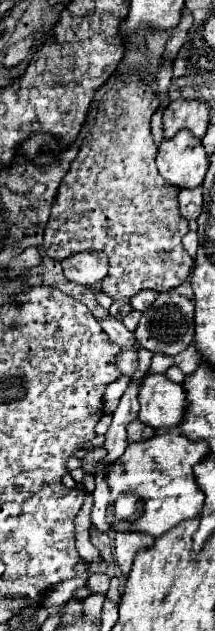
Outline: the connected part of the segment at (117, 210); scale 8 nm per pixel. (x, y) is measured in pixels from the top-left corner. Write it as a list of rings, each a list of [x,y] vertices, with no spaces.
[[[136,73],[132,75],[120,75],[110,87],[108,91],[104,93],[102,97],[102,103],[98,107],[98,115],[96,115],[96,121],[88,133],[88,137],[84,139],[76,159],[72,161],[70,165],[70,171],[66,173],[66,177],[62,179],[60,187],[58,187],[58,195],[56,195],[56,203],[52,205],[52,213],[50,213],[50,221],[46,225],[46,231],[44,231],[44,253],[48,253],[48,257],[52,259],[66,259],[68,255],[74,255],[74,253],[82,253],[82,251],[104,251],[108,255],[108,261],[110,261],[110,273],[108,277],[102,281],[102,291],[106,295],[110,295],[114,301],[116,299],[126,299],[126,297],[132,297],[136,295],[138,291],[142,289],[154,289],[154,291],[170,291],[178,285],[182,285],[186,281],[186,277],[190,275],[190,267],[192,267],[192,257],[184,251],[182,247],[182,237],[188,233],[188,221],[178,213],[178,189],[168,185],[160,173],[156,171],[156,151],[158,147],[154,145],[152,141],[152,133],[150,133],[150,117],[154,115],[154,111],[158,109],[160,105],[160,99],[158,95],[150,89],[150,87],[144,87],[140,85],[140,77]]]

